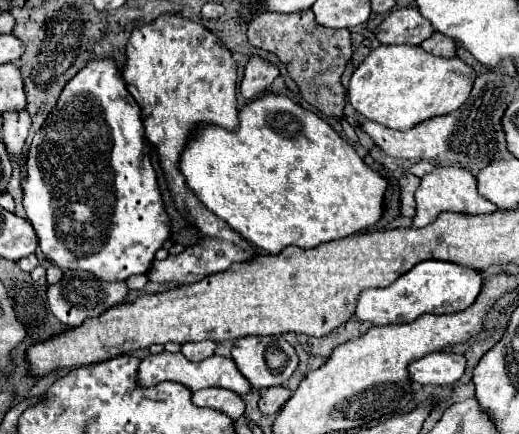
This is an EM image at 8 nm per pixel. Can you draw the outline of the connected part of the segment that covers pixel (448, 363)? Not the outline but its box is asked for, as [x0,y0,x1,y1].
[408,351,466,385]

